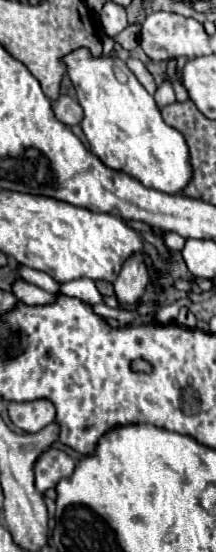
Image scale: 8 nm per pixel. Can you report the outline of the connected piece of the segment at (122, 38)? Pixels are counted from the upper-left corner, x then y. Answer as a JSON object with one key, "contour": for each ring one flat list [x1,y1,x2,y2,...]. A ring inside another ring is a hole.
{"contour":[[129,24,121,34,115,36,115,42,119,42,125,50,133,50,137,48,137,38,139,38,139,30,141,30,141,24]]}

